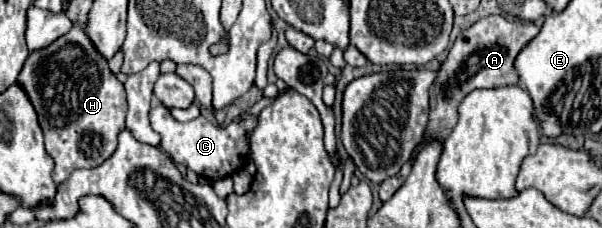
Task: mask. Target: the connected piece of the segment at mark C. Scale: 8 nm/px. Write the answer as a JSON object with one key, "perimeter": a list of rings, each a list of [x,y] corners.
{"perimeter":[[[157,105],[149,113],[151,129],[161,135],[161,149],[179,165],[185,165],[187,169],[193,169],[197,175],[205,175],[209,181],[229,177],[233,171],[239,171],[249,153],[249,137],[253,129],[257,127],[257,117],[249,113],[237,115],[227,127],[213,125],[203,115],[197,119],[191,119],[187,123],[179,123],[171,117],[169,109],[165,105]]]}

